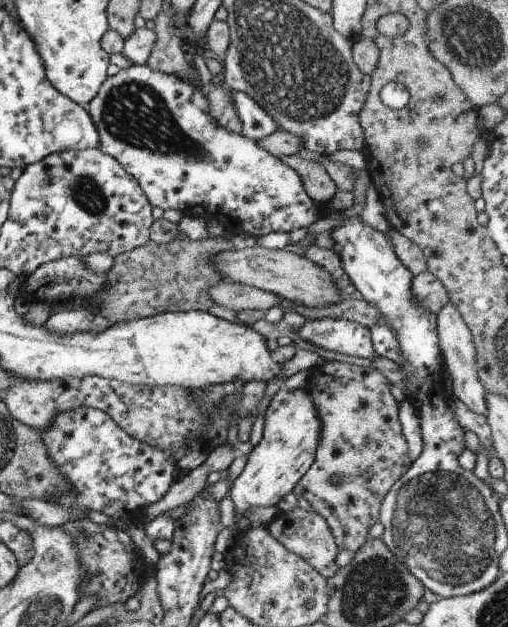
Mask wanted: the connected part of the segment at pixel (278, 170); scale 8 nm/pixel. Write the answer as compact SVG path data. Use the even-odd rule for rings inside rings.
M145 64L131 65L120 69L116 75L107 77L100 85L97 95L87 104L86 111L92 119L99 136L99 149L109 157L112 157L125 173L128 173L144 193L150 206L155 206L161 210L178 210L184 216L202 218L204 221L214 219L219 221L226 229L234 224L238 225L244 232L244 236L254 240L255 237L264 236L271 232L291 232L300 227L310 226L320 218L317 206L310 200L304 192L301 180L296 171L284 163L284 161L269 155L258 143L248 140L241 134L234 134L225 128L219 127L207 111L207 100L200 91L200 86L188 84L183 78L176 78L172 75L165 75L158 71L151 71Z

